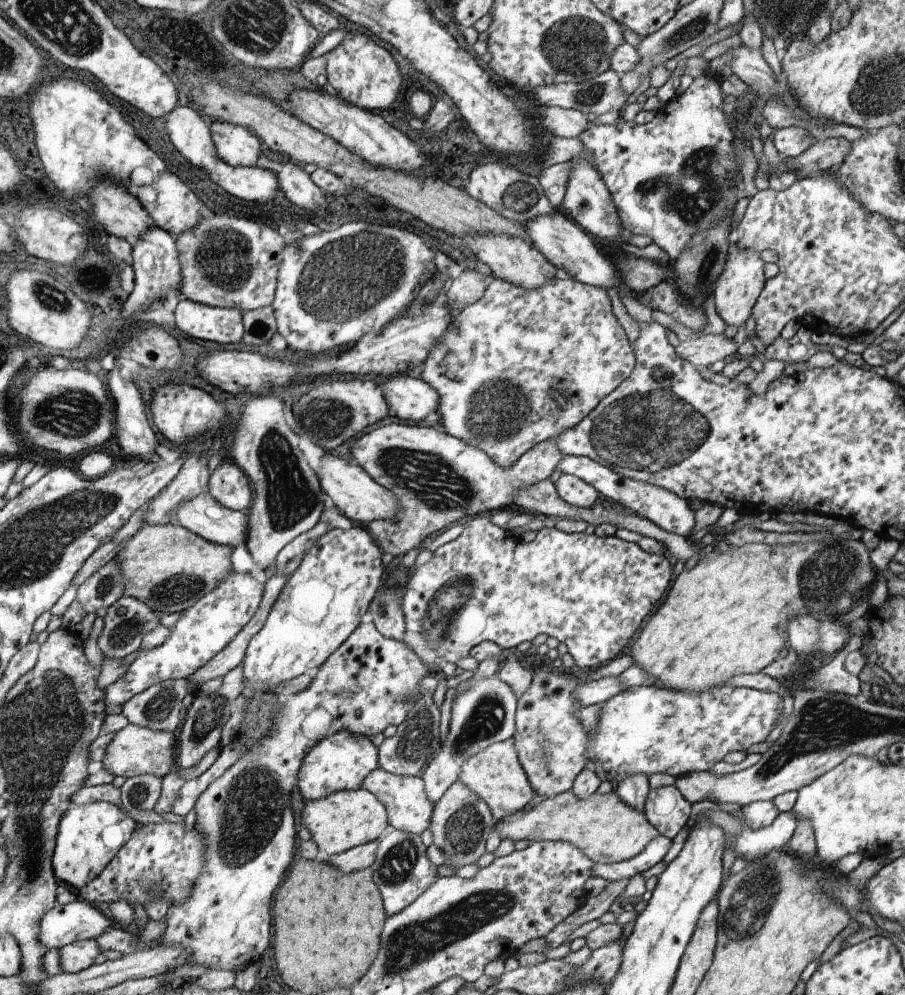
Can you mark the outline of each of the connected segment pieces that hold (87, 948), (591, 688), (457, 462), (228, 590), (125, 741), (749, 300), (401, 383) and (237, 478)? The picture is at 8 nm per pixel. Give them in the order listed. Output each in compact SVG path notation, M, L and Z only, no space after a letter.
M96 939L74 941L60 949L60 966L65 973L77 973L92 966L103 950Z
M606 676L590 682L578 683L577 696L582 707L608 702L616 694L624 690L619 676Z
M396 422L364 434L354 441L350 452L354 462L401 501L402 510L394 520L374 520L366 525L389 558L407 554L412 548L422 548L420 542L425 544L428 534L444 530L446 524L460 516L470 518L479 512L506 509L514 502L518 490L549 479L564 458L558 444L548 440L525 452L512 468L502 468L489 453L440 428Z
M234 570L230 572L230 576L226 576L226 580L218 584L218 588L214 588L192 608L182 612L178 622L171 627L170 636L162 645L138 654L138 658L128 667L128 672L105 688L105 700L110 704L123 705L154 684L166 680L188 679L198 668L202 668L224 650L230 644L230 640L250 622L260 606L263 592L262 581L257 580L251 573Z
M128 723L122 730L115 732L114 738L104 752L102 764L104 768L114 774L114 776L124 776L130 778L135 776L158 776L164 778L176 767L177 740L176 732L164 732L164 730L154 730L146 726Z
M738 240L731 242L730 258L725 262L725 270L716 282L713 290L714 304L718 316L724 320L724 324L740 328L746 324L746 320L753 314L753 308L762 294L764 286L764 262L754 250L738 248Z
M408 374L393 375L385 382L384 391L391 414L420 422L428 414L437 412L440 406L440 393L425 380Z
M224 460L212 472L208 491L222 506L235 511L247 512L253 504L253 490L246 474L229 460Z

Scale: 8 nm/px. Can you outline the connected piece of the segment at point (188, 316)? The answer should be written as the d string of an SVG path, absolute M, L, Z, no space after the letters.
M185 299L178 303L174 317L176 326L192 338L218 342L222 346L241 342L245 338L244 314L238 308L211 307Z

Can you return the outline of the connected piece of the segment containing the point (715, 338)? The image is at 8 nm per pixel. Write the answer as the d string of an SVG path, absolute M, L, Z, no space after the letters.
M724 332L722 334L700 335L694 340L680 342L675 348L682 360L688 360L693 366L707 367L738 352L734 338L727 338Z

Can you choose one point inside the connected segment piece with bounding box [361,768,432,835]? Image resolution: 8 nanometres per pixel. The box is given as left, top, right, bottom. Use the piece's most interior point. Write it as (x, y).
(409, 807)

